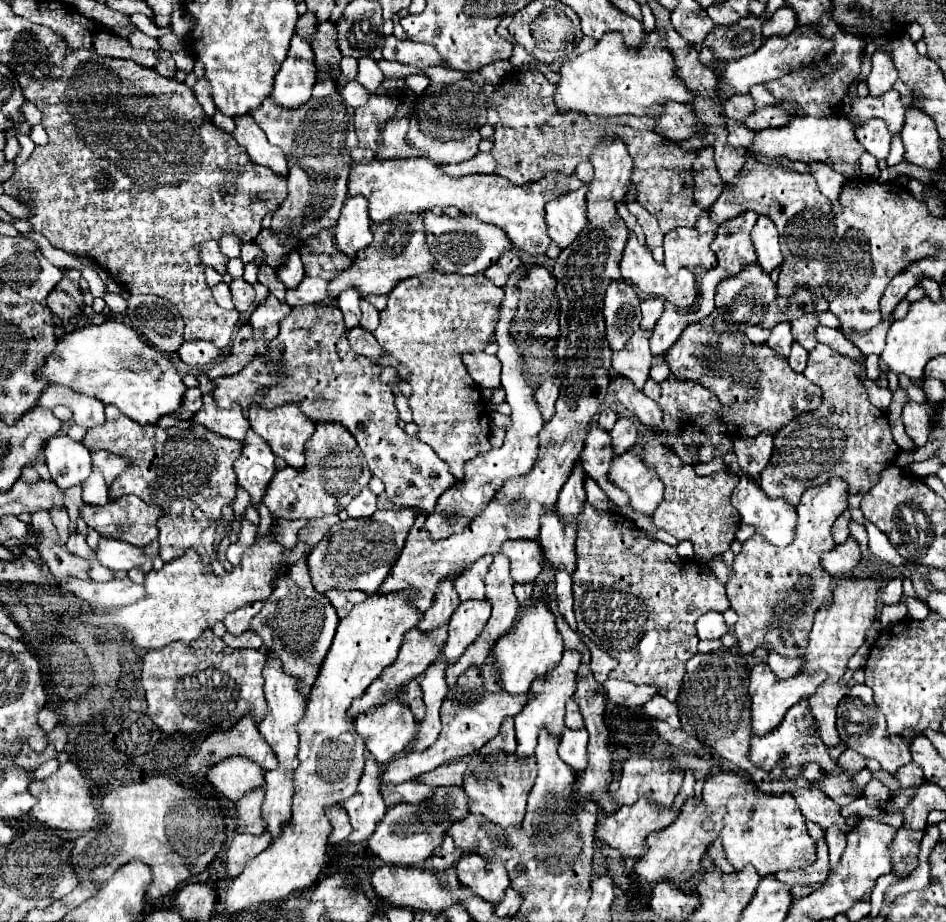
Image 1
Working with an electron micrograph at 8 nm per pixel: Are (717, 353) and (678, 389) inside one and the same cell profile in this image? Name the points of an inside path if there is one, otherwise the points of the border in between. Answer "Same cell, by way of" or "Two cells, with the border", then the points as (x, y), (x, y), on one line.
Two cells, with the border (672, 375), (680, 380), (701, 382), (716, 394), (721, 404), (721, 421), (727, 428), (727, 437), (733, 441)

